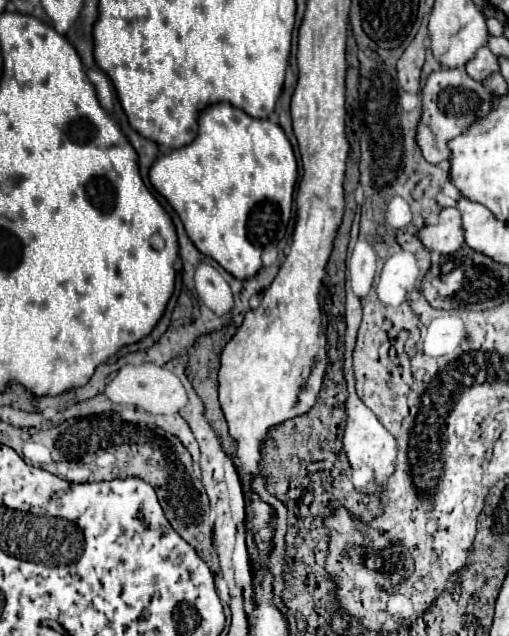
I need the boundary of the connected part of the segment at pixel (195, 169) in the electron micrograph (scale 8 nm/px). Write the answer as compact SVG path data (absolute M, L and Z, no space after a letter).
M216 102L206 106L198 114L196 138L182 148L160 154L150 166L148 178L154 190L164 196L168 204L176 210L194 246L202 254L214 258L234 278L248 280L256 276L256 272L262 268L262 248L266 244L276 244L286 232L294 184L298 178L298 164L292 144L280 124L268 118L252 118L244 110L228 102Z

